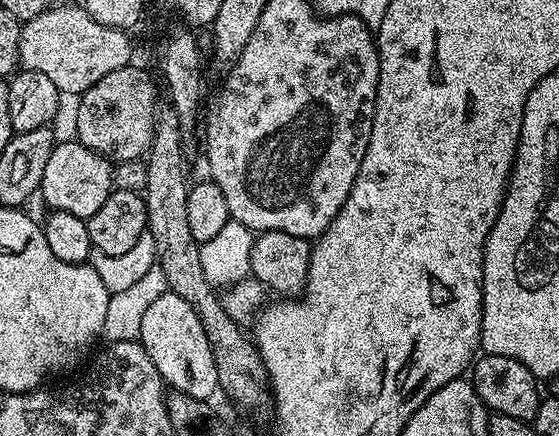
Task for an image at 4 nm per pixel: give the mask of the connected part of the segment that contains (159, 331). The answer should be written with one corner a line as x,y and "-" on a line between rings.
167,290
154,301
141,318
138,342
143,344
149,361
157,365
157,373
161,373
164,384
171,391
205,400
210,400
211,394
219,391
213,349
209,349
205,329
201,329
201,321
197,321
197,313
193,313
193,305
189,305
185,297
177,297
177,293

